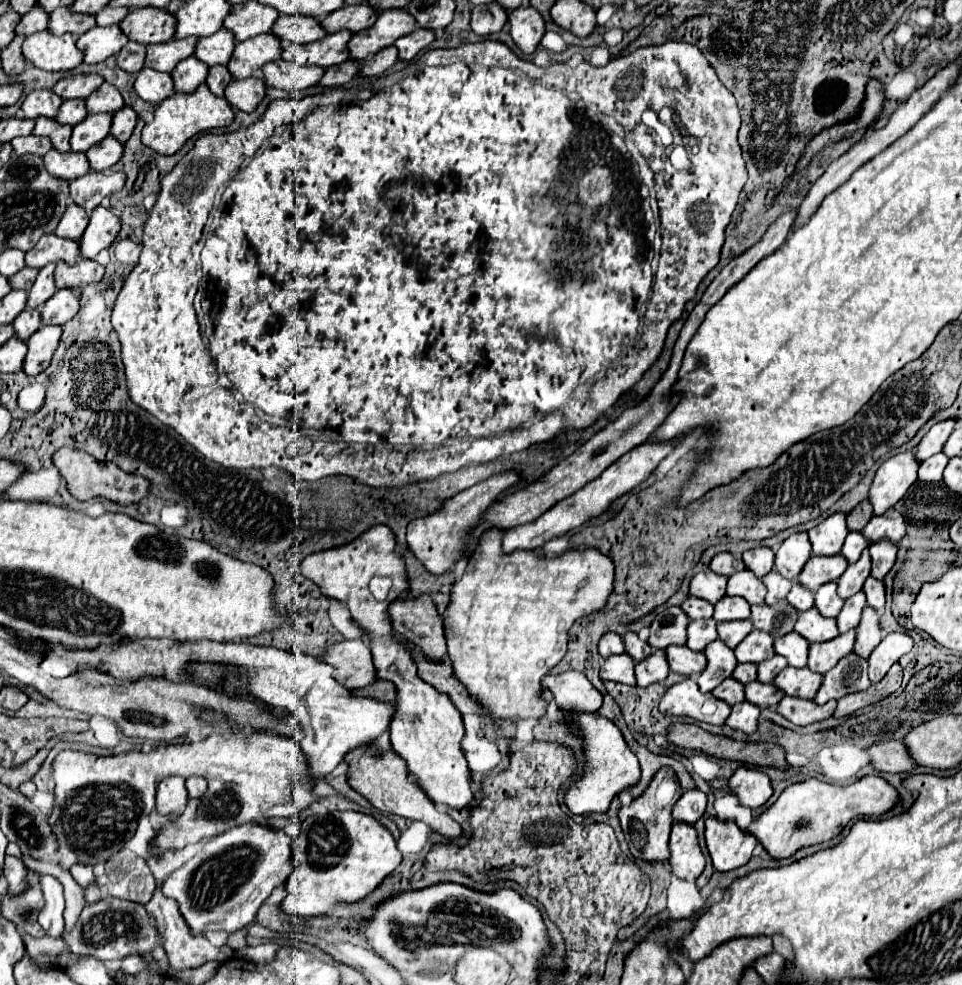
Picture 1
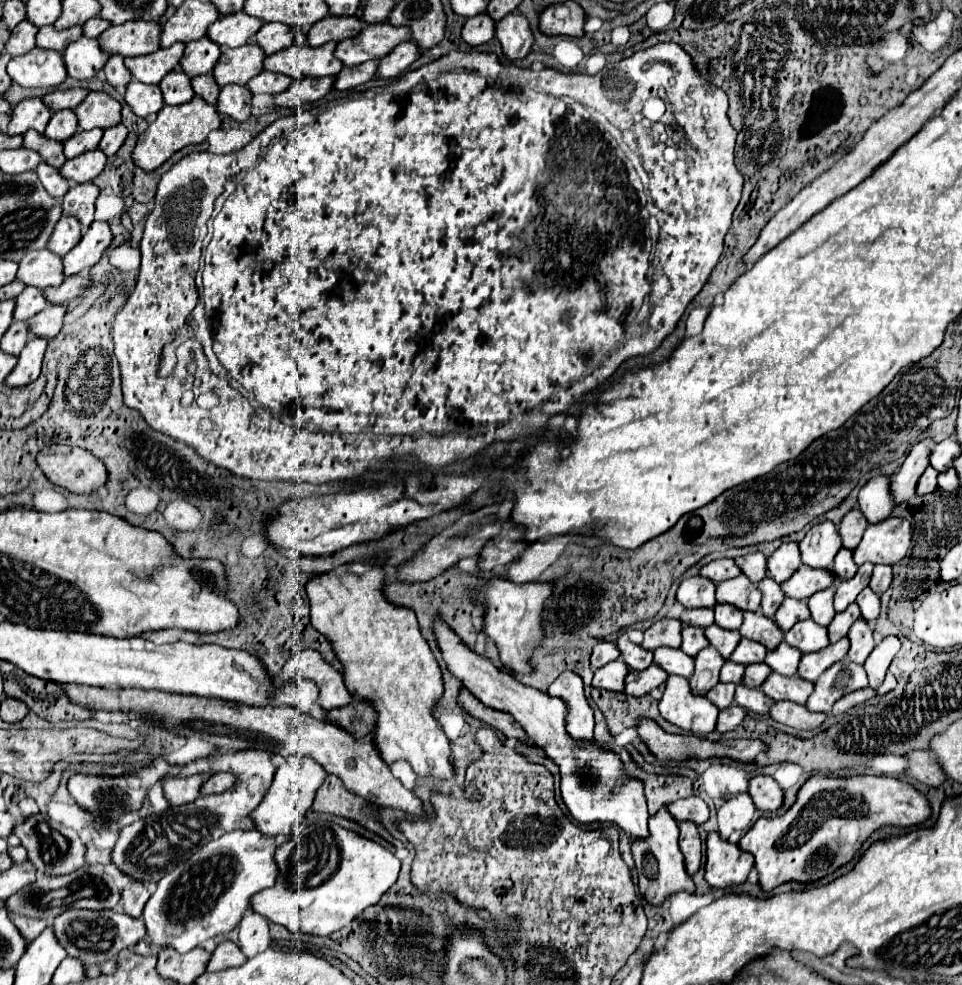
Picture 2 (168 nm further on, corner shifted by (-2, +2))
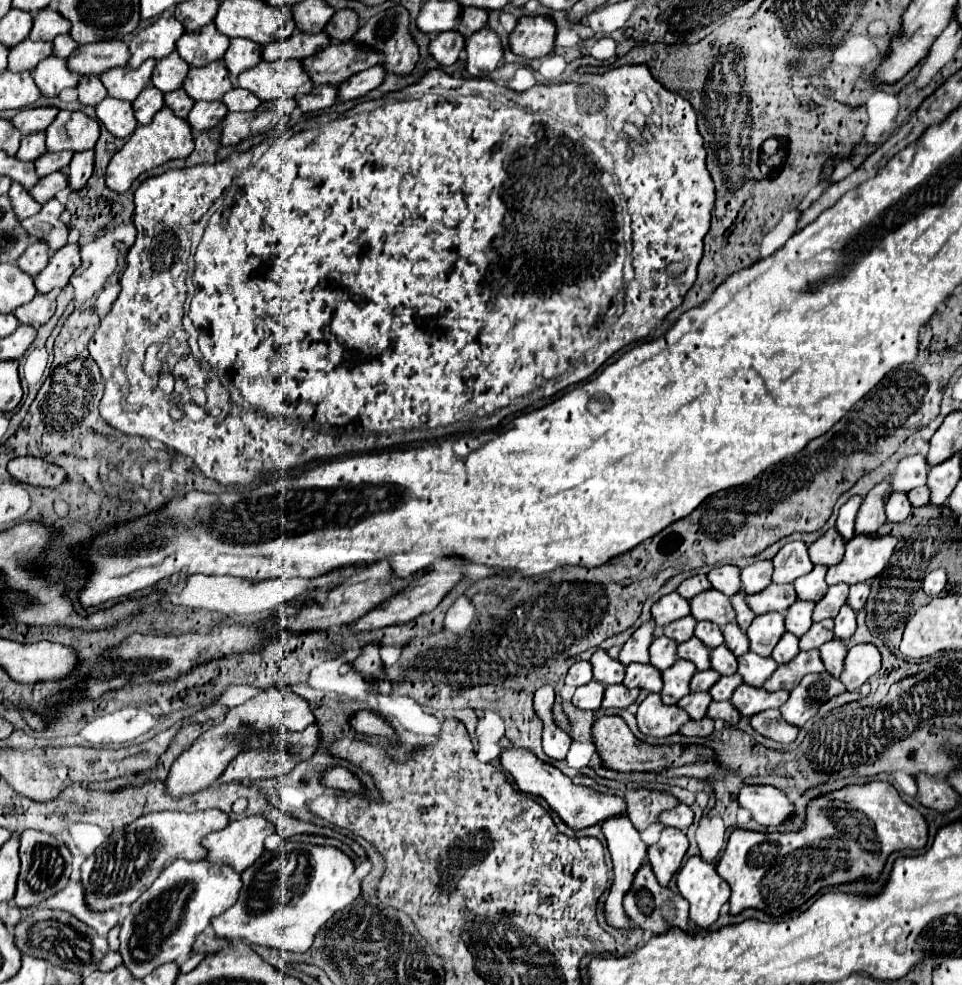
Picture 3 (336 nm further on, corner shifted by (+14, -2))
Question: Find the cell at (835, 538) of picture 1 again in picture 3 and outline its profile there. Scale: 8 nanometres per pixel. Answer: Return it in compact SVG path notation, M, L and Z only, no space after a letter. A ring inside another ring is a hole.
M804 541L786 543L772 561L774 561L774 575L772 575L774 583L794 583L798 577L814 569Z

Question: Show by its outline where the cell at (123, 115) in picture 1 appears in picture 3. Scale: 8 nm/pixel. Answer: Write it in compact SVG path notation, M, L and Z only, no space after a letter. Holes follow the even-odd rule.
M94 149L84 153L74 153L68 165L68 185L70 189L82 189L94 169Z

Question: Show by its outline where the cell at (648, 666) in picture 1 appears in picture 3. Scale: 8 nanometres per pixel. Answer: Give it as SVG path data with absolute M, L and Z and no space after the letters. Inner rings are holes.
M608 685L602 701L602 709L606 707L628 707L632 701L636 701L640 689L628 689L626 685Z

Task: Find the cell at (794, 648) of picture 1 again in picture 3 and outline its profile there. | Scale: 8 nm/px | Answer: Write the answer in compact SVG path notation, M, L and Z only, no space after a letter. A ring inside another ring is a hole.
M748 651L744 657L738 657L738 673L742 675L744 683L752 687L762 687L776 667L778 665L770 657L760 657L752 651Z

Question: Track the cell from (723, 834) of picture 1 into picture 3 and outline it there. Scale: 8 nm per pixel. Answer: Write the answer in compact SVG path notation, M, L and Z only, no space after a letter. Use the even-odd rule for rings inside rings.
M694 855L678 873L678 891L690 903L690 917L702 929L718 919L722 905L730 897L730 885L718 875L716 865L708 865Z

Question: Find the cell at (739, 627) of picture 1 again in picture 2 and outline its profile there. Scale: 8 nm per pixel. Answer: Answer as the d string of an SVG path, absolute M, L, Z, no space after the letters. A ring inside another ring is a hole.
M710 625L708 629L704 629L704 635L706 635L708 643L710 643L724 659L730 659L732 651L736 649L736 645L738 645L738 641L740 641L740 633L738 633L738 631L720 629L718 625Z

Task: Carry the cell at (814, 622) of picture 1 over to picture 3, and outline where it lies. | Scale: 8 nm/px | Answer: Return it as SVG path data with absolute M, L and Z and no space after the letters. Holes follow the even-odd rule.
M784 633L784 635L780 637L780 641L778 641L778 645L776 645L774 651L772 651L772 659L774 659L778 665L792 661L792 659L800 653L798 641L800 641L800 639L796 639L796 635Z

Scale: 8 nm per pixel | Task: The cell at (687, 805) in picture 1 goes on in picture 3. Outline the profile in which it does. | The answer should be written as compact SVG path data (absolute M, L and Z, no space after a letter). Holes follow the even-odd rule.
M678 803L676 809L668 809L660 813L660 823L664 823L666 827L676 827L680 831L686 831L692 825L692 811L688 805Z

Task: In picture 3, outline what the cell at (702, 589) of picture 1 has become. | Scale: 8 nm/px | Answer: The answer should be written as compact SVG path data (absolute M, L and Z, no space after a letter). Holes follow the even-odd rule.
M676 591L660 597L652 605L652 617L654 617L656 625L668 625L686 615L690 615L690 601L680 597Z

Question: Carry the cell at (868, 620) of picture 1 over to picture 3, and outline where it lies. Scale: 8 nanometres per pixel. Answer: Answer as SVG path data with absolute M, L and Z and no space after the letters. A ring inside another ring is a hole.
M832 639L832 641L824 643L820 647L820 655L822 655L826 671L832 673L834 677L840 677L840 673L844 671L844 657L846 657L846 653L848 653L846 641Z

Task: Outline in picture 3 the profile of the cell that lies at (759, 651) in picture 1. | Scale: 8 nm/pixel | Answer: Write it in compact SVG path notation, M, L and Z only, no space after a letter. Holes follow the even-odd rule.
M726 645L712 649L710 663L712 663L712 669L716 669L720 675L734 675L736 673L736 657L732 655L730 649L726 649Z

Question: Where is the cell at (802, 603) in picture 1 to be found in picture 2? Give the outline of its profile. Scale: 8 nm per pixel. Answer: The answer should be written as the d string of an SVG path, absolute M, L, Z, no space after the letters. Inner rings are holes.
M784 599L780 609L776 611L774 615L774 623L786 633L792 629L794 623L802 621L802 619L808 619L810 613L808 613L808 605L806 601L796 601L796 599Z

